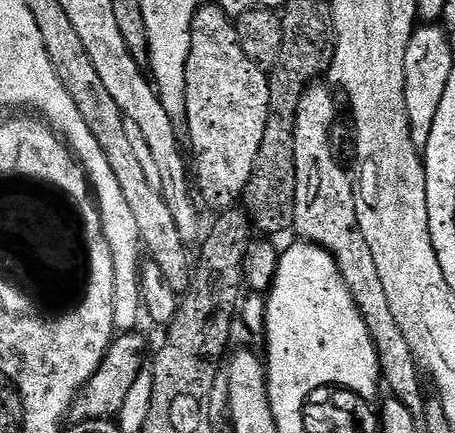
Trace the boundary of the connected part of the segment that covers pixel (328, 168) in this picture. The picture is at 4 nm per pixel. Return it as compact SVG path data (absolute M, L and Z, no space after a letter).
M314 84L306 90L303 100L299 100L297 127L295 128L295 168L297 169L297 211L295 212L295 230L304 241L322 246L337 260L344 274L353 299L361 307L361 312L369 323L369 331L377 344L381 356L381 373L384 385L394 399L402 402L414 416L424 415L427 394L421 391L422 371L417 359L391 312L383 280L379 280L379 268L375 268L375 256L367 248L367 240L361 231L357 219L359 190L349 179L349 174L337 163L333 155L333 121L337 118L337 102L333 94L322 84Z

